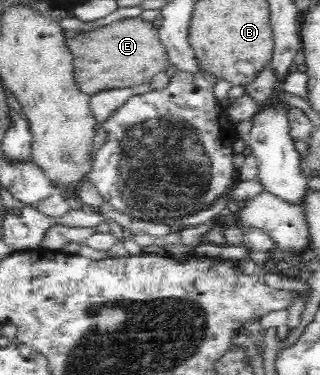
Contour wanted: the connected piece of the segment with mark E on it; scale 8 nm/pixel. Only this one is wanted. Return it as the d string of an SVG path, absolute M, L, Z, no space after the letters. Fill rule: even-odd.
M141 16L114 21L101 29L81 33L74 38L65 38L64 45L73 56L73 77L77 88L90 96L108 89L149 84L152 77L165 72L169 64L157 27L144 21Z

